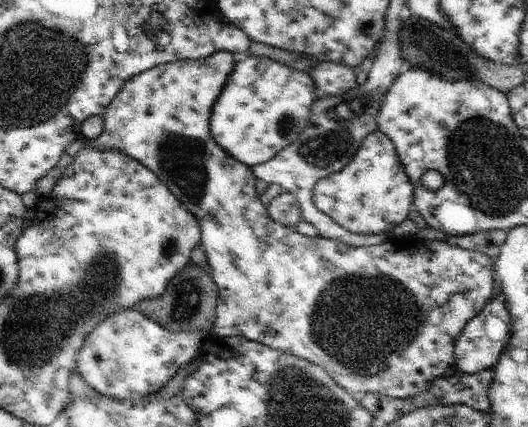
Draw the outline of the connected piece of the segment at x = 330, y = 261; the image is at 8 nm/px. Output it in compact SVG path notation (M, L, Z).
M220 50L204 59L200 60L178 60L169 64L160 64L155 65L153 68L149 70L143 71L140 75L133 77L126 81L124 85L120 88L120 91L114 96L114 99L108 104L108 107L104 110L104 129L102 133L95 139L91 141L85 140L85 146L88 144L91 145L91 148L112 148L118 151L123 151L126 153L127 156L133 157L145 165L150 171L153 171L165 184L167 184L168 189L174 194L174 197L182 203L182 205L187 209L190 210L190 213L193 213L199 221L200 229L201 229L201 248L206 254L211 278L214 280L214 283L217 285L218 288L218 305L215 309L215 322L213 323L213 328L210 331L210 334L214 334L216 336L220 336L221 338L227 338L230 336L244 336L247 337L249 340L254 340L268 347L279 349L280 351L285 351L286 353L298 356L299 358L307 359L316 365L319 365L324 371L327 371L330 374L330 377L333 377L345 390L348 390L352 393L353 396L360 396L362 394L366 394L368 392L377 393L380 395L390 396L393 398L413 398L414 396L420 395L424 390L428 389L428 386L434 379L437 377L443 376L446 371L450 370L451 367L454 366L455 363L455 345L462 333L462 330L466 327L466 324L478 315L486 304L497 294L498 285L496 284L496 277L495 277L495 259L488 257L486 254L475 252L474 250L465 250L459 247L452 246L449 242L441 242L441 241L434 241L434 240L424 240L418 235L413 236L404 236L403 238L394 238L391 237L390 239L384 241L383 243L373 245L373 246L361 246L361 247L354 247L348 246L343 244L342 241L333 240L330 238L325 238L320 235L310 237L304 234L301 234L297 230L297 226L285 226L279 223L276 223L267 212L267 208L262 204L260 200L260 195L256 193L256 180L257 177L254 175L252 168L247 166L245 163L239 162L236 158L232 157L226 150L223 150L212 137L210 128L209 128L209 117L211 116L212 106L220 92L224 89L226 85L228 76L233 72L234 66L236 62L239 60L240 56L233 54L231 51L228 50Z

